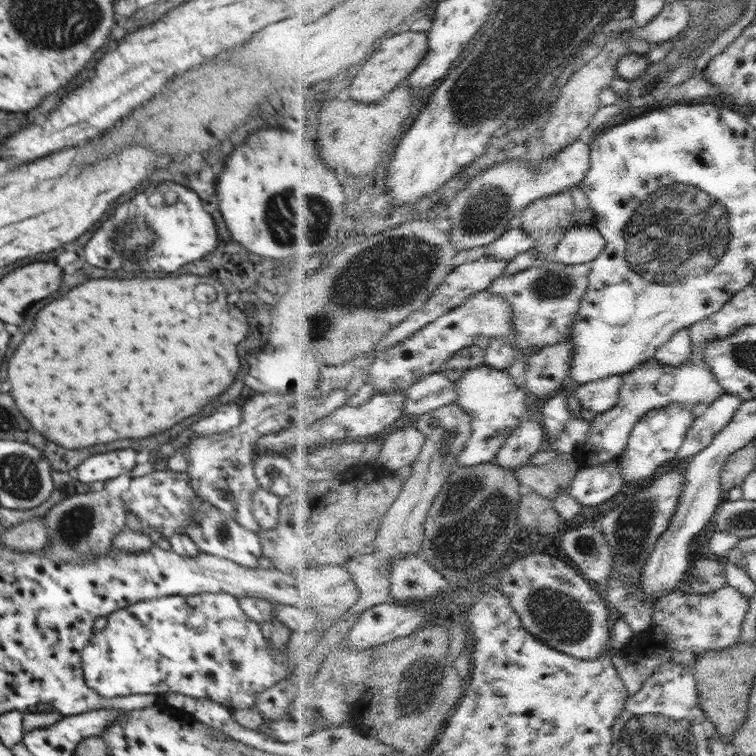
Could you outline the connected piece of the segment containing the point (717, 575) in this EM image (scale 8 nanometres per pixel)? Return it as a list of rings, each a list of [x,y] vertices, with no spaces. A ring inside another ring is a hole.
[[[700,558],[693,560],[693,566],[684,580],[684,586],[691,592],[701,595],[710,594],[728,585],[725,576],[725,561],[723,558],[712,560],[712,558]]]

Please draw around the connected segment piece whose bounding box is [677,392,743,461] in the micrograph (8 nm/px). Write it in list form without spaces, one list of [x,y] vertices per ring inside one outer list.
[[[728,392],[720,400],[706,406],[699,413],[695,426],[688,432],[687,441],[677,460],[690,461],[712,445],[722,430],[732,423],[742,403],[740,395]]]

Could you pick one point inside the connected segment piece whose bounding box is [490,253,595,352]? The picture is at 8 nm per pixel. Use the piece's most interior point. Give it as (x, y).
(547, 299)

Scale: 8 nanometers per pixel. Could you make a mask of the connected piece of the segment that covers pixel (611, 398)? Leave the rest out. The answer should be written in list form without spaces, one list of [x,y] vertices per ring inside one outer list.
[[[616,374],[598,381],[584,383],[576,390],[576,395],[578,400],[582,401],[582,406],[605,413],[620,402],[622,388],[624,388],[624,375]]]

